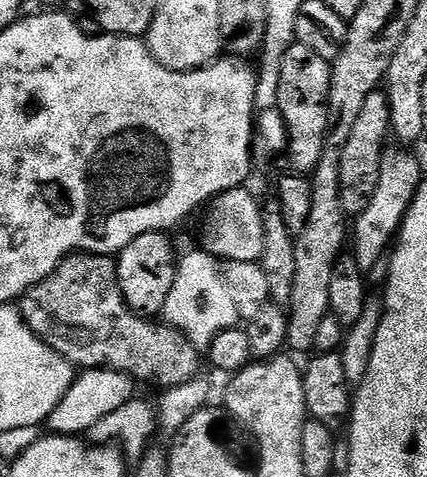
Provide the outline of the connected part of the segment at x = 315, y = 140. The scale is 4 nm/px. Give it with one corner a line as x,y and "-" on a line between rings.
300,41
288,48
287,55
284,56
276,109
282,113
286,130
290,133
290,155
287,156
286,162
295,174
313,175
326,147
326,132
330,129
331,69
328,59
312,52
312,48

